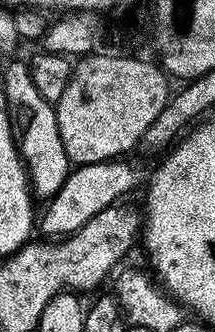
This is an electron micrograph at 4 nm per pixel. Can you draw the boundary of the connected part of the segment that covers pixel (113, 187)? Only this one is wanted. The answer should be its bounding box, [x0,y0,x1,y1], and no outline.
[38,159,139,238]

